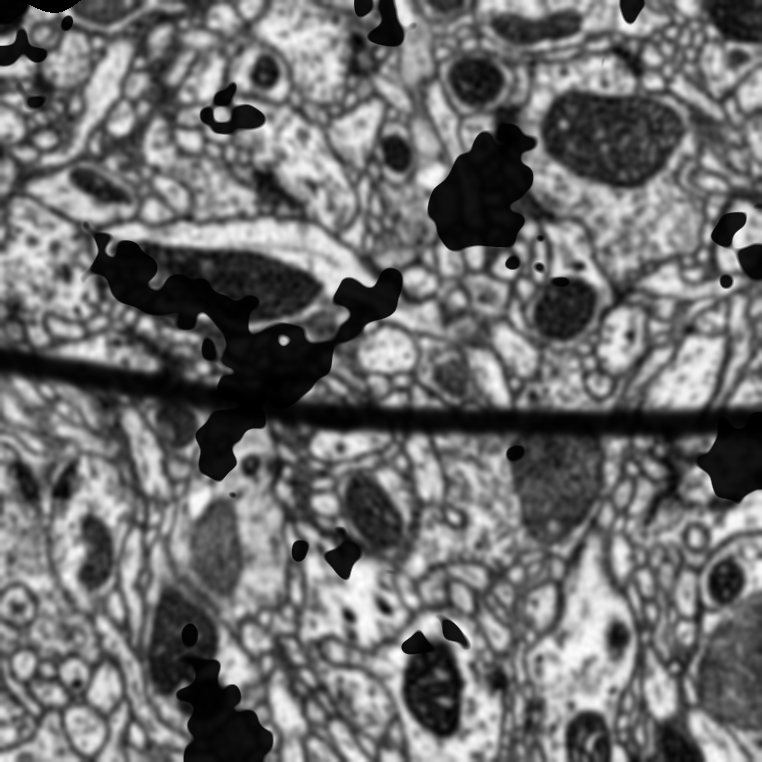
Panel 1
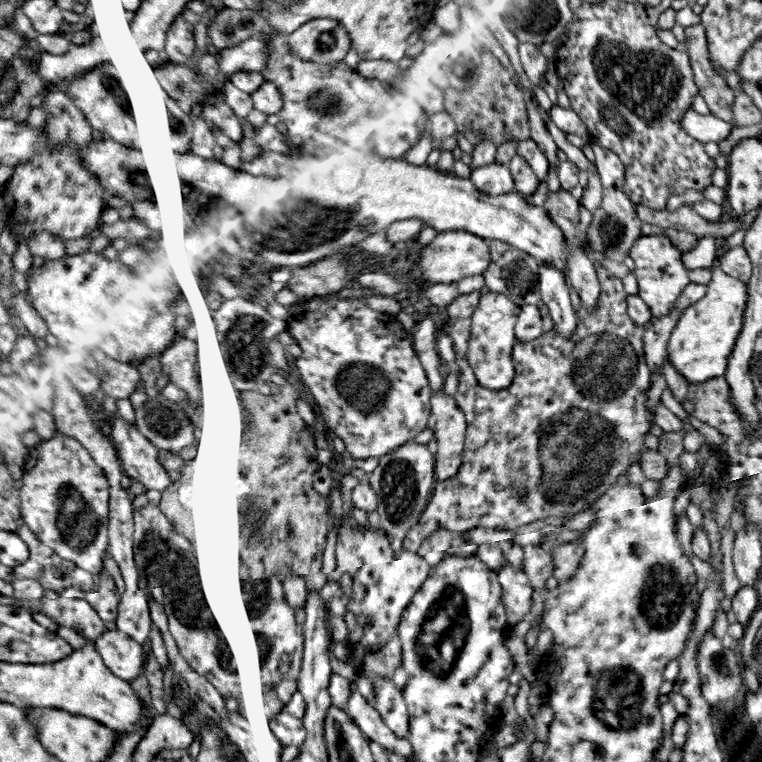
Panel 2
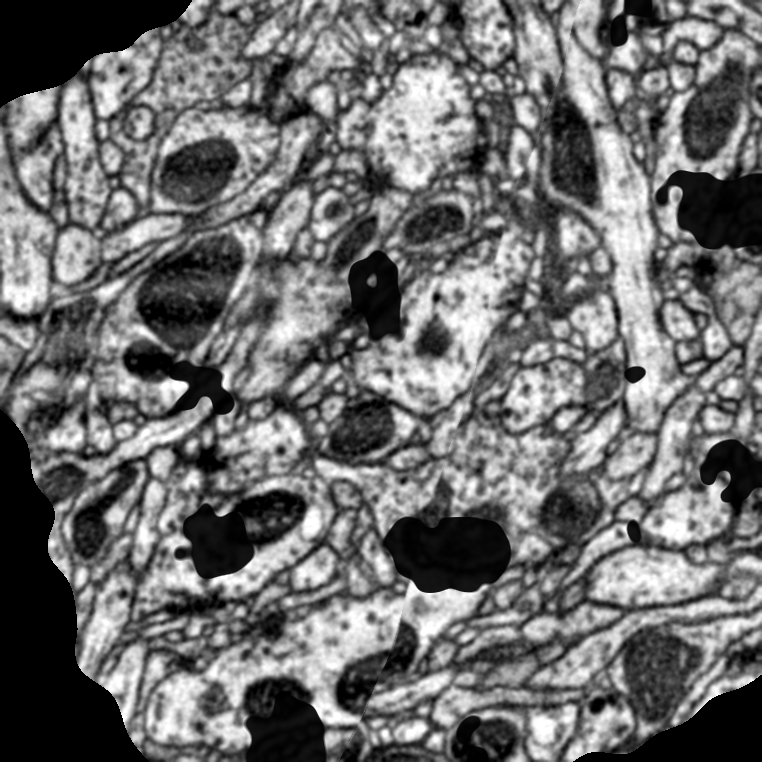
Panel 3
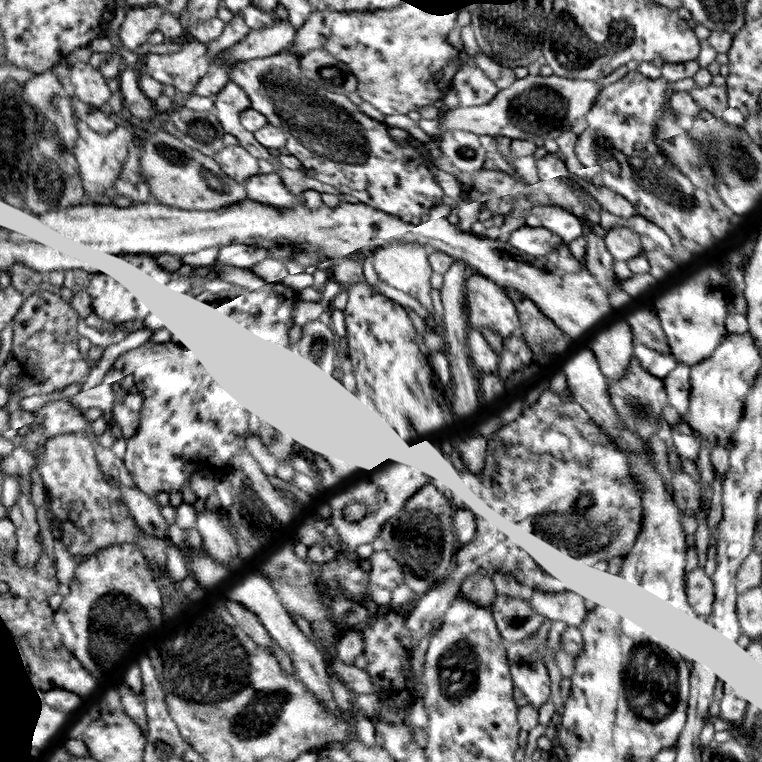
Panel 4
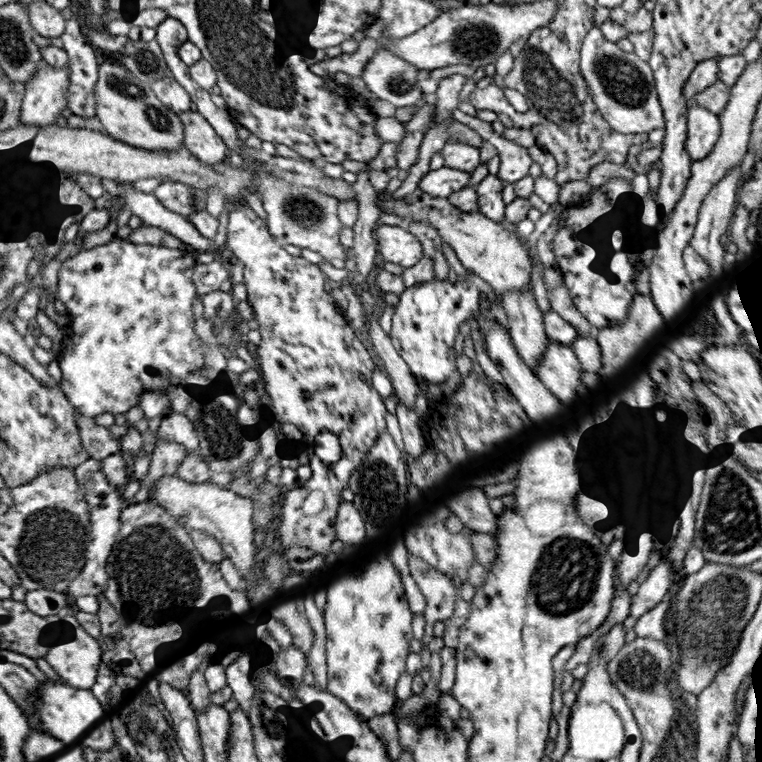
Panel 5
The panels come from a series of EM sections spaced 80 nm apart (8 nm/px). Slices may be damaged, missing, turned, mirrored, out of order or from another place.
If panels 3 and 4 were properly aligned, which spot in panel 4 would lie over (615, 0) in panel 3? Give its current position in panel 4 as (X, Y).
(176, 154)

